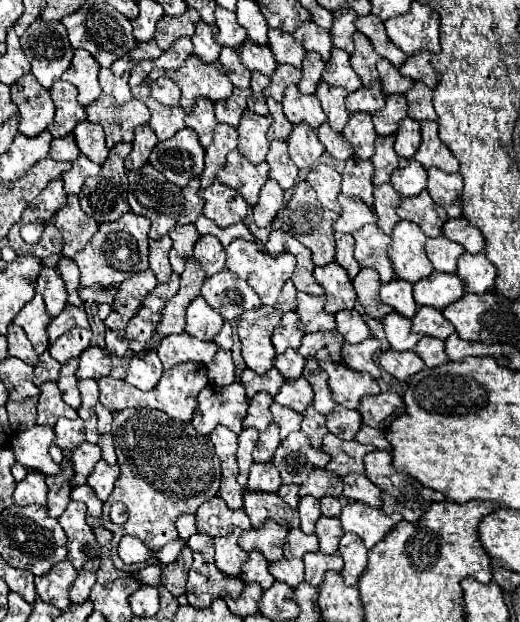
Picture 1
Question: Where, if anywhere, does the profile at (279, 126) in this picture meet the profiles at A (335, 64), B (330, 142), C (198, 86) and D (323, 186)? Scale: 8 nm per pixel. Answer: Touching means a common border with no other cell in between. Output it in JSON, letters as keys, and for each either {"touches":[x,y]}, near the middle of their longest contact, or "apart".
{"A":"apart","B":"apart","C":"apart","D":"apart"}

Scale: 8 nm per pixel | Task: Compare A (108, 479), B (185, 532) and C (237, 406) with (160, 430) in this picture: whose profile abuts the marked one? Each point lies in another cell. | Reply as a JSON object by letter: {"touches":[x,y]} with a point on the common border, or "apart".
{"A":{"touches":[115,483]},"B":{"touches":[177,518]},"C":{"touches":[197,431]}}

